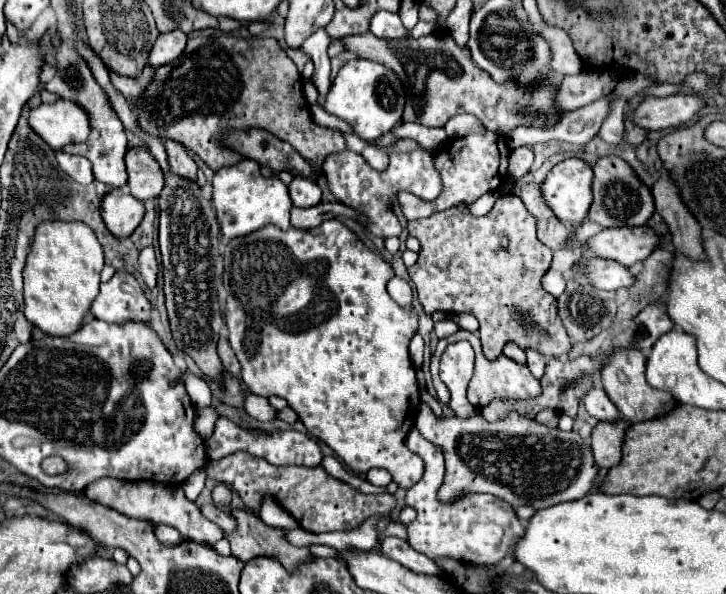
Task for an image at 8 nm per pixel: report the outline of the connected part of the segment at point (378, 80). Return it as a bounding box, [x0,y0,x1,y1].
[322,58,404,142]

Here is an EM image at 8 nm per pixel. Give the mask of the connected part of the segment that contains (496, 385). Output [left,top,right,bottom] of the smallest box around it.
[430,330,542,408]

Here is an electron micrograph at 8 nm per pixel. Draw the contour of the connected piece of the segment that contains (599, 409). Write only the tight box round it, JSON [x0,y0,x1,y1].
[584,388,620,422]

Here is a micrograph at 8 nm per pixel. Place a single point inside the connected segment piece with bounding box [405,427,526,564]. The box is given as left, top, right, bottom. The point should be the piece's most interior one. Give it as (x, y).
(480, 528)

